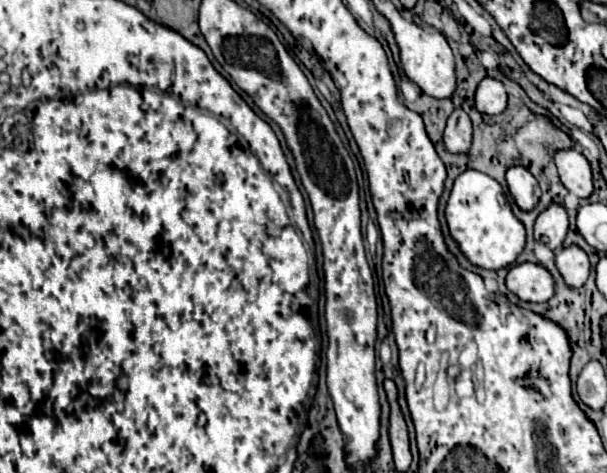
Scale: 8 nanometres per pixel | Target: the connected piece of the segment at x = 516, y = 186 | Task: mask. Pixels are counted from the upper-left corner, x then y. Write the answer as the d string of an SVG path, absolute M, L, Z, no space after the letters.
M525 167L507 169L507 185L509 185L509 191L515 197L517 205L523 211L529 211L537 205L541 189L539 189L535 177Z

